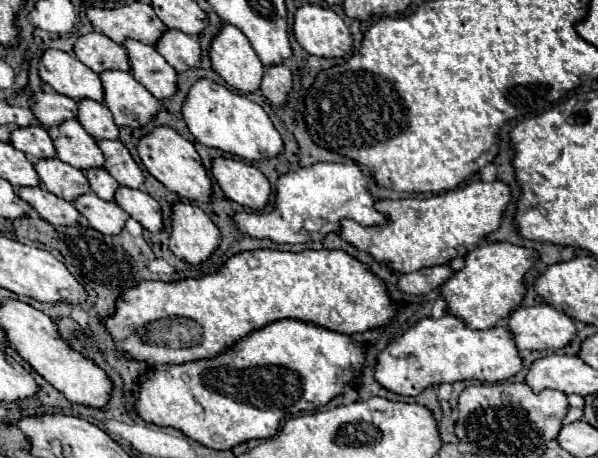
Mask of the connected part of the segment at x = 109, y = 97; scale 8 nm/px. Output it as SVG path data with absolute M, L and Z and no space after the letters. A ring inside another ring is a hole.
M104 70L100 72L104 86L104 104L114 116L116 126L144 126L162 108L142 84L138 84L130 72Z

